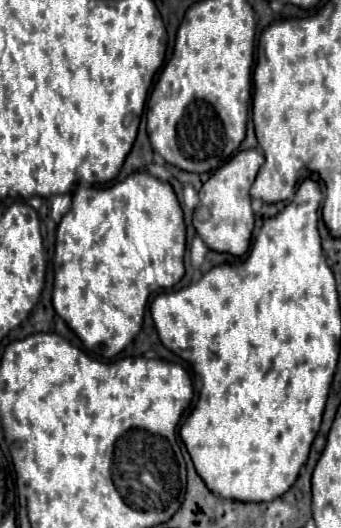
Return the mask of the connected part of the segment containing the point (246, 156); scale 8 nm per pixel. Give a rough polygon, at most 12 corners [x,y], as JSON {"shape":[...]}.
{"shape":[[241,150],[199,190],[193,226],[211,250],[251,244],[259,150]]}

